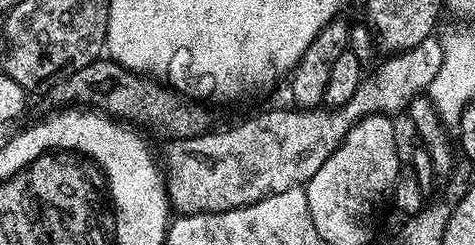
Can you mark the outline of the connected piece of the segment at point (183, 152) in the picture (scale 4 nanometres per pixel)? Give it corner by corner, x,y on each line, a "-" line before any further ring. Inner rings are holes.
430,37
415,45
414,48
407,48
401,54
390,54
385,64
378,69
374,75
366,74
362,78
359,89
355,89
355,97
351,97
351,101
347,101
343,106
336,109
320,109
321,111
265,111
262,115
257,115
254,119
249,119
246,123
241,123
238,127
229,127
226,131
210,130
203,135
196,135
190,139
175,139
164,144
165,159
163,155
163,174
165,177
165,191
169,195
170,208
178,216
182,215
206,215
207,213
219,213
220,211
230,211
231,209
239,209
251,205
255,201
259,201
268,195
275,193
283,193
292,187
299,187
308,183
311,177
315,177
315,173
319,173
319,168
323,166
323,161
327,161
327,157
331,157
331,153
335,153
335,149
339,149
339,145
349,136
349,132
361,122
362,119
368,119
374,115
383,115
386,117
396,116
396,111
404,112
408,108
413,99
416,99
422,93
425,93
435,75
439,73
439,67
443,65
443,53
445,52
442,40
437,37

